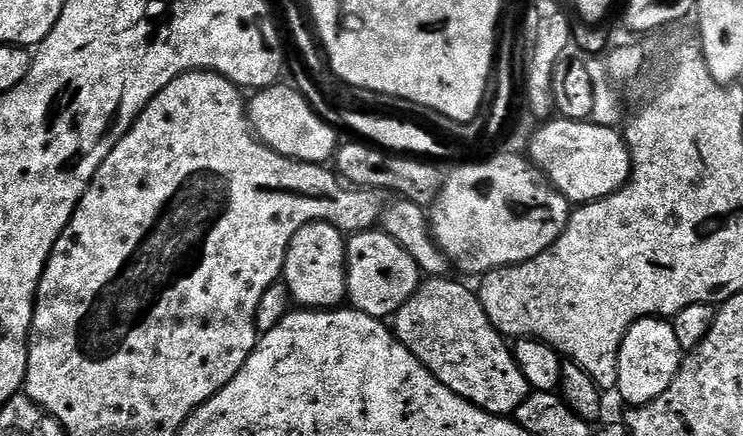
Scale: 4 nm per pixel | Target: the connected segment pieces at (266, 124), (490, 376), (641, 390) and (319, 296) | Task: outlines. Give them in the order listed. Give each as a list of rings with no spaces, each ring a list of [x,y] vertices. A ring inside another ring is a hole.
[[[277,82],[271,88],[261,88],[253,100],[247,101],[248,123],[257,140],[291,160],[307,164],[327,165],[336,155],[338,139],[336,132],[325,117],[310,106],[310,102],[295,86],[287,88],[284,82]]]
[[[428,278],[421,283],[410,302],[396,311],[396,336],[402,346],[406,346],[406,350],[410,350],[410,354],[414,354],[414,358],[418,358],[418,362],[422,362],[422,366],[426,366],[426,370],[430,370],[430,374],[442,382],[442,386],[454,390],[454,394],[466,398],[466,402],[478,406],[483,412],[492,416],[511,417],[528,397],[530,389],[526,378],[522,370],[518,370],[518,362],[509,341],[494,327],[490,318],[486,318],[479,295],[452,279]]]
[[[649,318],[634,322],[626,334],[618,354],[618,382],[615,391],[625,400],[625,405],[640,408],[643,404],[654,402],[674,382],[682,363],[682,350],[678,346],[678,337],[675,336],[671,323],[664,318]]]
[[[307,224],[294,234],[286,254],[282,282],[301,309],[331,310],[345,303],[348,290],[344,272],[345,247],[345,233],[333,224]]]

